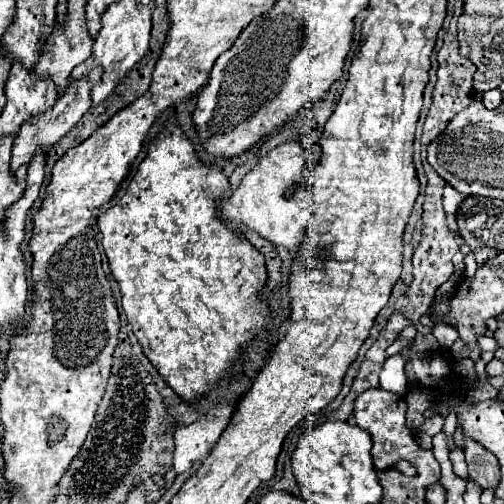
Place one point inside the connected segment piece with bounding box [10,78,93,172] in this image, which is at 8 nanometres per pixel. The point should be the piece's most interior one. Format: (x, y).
(46, 131)

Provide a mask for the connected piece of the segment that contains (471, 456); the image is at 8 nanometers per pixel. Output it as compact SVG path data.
M468 436L464 438L464 452L468 462L468 478L476 480L482 488L496 488L500 480L500 466L496 456Z

